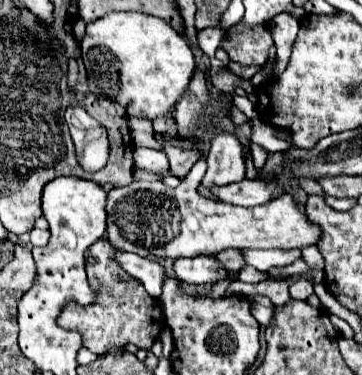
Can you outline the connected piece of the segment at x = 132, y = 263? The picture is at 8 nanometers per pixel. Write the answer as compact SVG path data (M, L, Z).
M119 253L117 261L131 277L141 281L141 285L151 297L157 299L161 295L161 283L165 281L165 275L167 275L163 265L159 265L153 259L143 259L139 255L133 255L133 253Z

